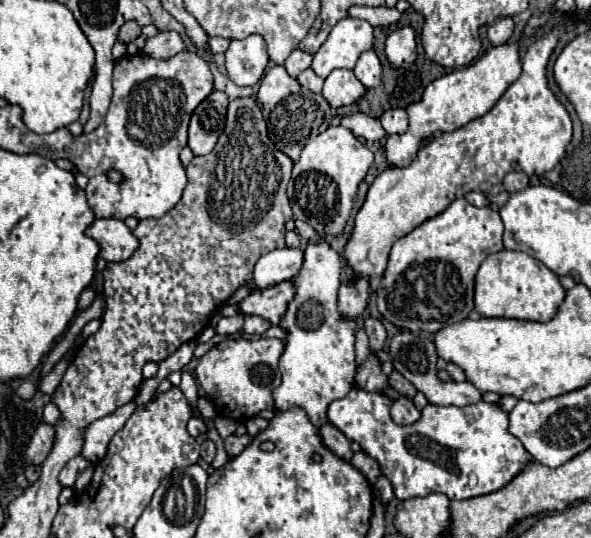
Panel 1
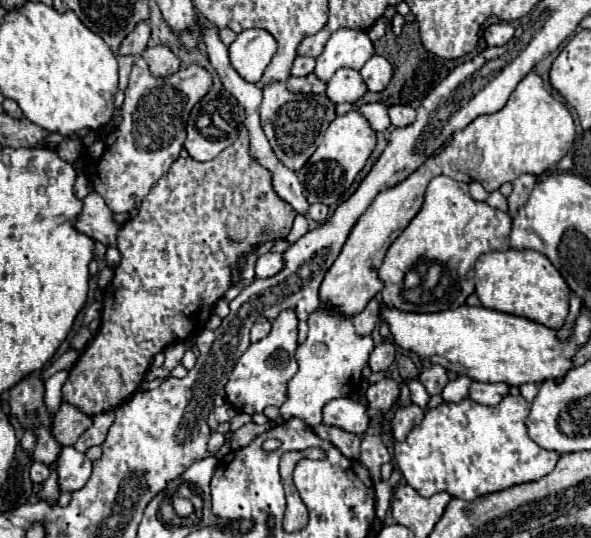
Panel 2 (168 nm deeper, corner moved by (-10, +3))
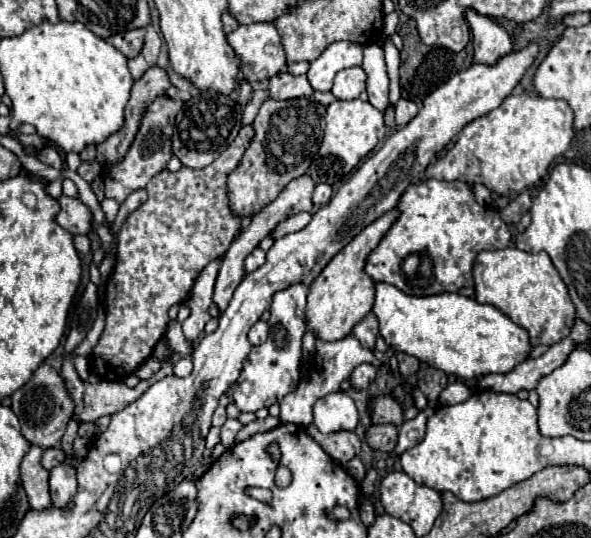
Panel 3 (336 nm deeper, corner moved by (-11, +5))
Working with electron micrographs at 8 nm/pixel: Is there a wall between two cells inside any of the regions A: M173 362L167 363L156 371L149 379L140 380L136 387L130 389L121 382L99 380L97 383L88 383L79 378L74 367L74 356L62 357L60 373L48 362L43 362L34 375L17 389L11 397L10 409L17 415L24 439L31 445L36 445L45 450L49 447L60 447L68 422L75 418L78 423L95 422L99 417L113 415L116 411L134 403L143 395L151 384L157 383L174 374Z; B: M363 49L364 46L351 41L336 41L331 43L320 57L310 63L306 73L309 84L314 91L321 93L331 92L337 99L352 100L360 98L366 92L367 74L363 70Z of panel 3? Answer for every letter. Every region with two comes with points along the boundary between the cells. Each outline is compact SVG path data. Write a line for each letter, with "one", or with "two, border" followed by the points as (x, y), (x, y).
A: two, border (60, 373), (74, 403), (72, 417)
B: two, border (361, 66), (349, 66), (340, 70), (333, 77), (330, 91)

